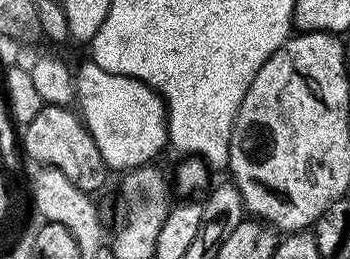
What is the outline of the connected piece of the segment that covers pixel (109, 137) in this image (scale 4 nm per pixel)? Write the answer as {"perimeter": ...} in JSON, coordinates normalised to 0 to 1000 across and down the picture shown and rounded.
{"perimeter":[[[243,232],[226,263],[217,259],[211,324],[220,402],[231,452],[249,483],[249,502],[269,533],[291,614],[314,660],[360,664],[397,641],[434,629],[466,564],[477,564],[477,413],[466,378],[431,332],[380,297],[351,297],[343,286],[306,282],[274,239]]]}

